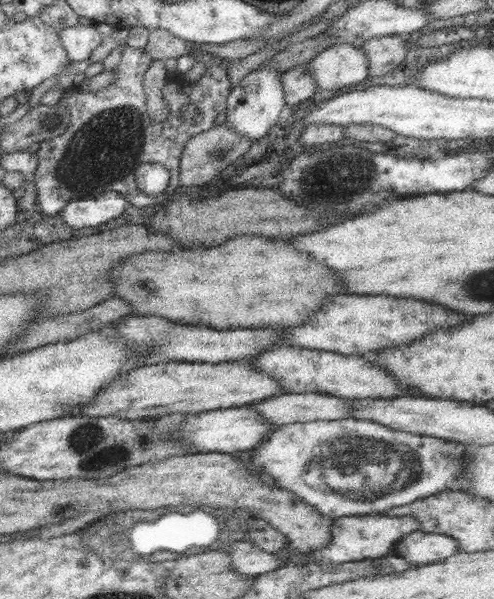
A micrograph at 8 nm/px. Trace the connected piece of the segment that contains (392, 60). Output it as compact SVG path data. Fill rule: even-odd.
M384 36L367 40L361 47L367 58L368 76L384 76L406 58L407 36Z

